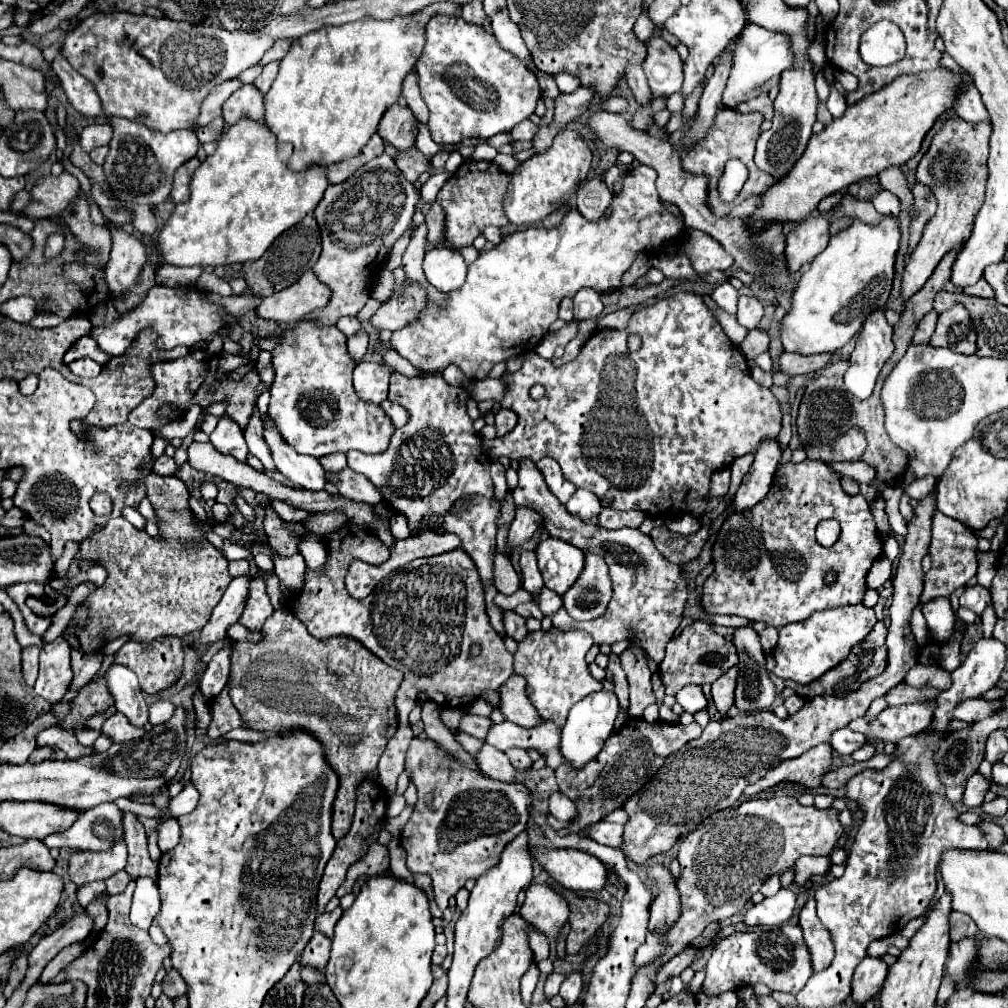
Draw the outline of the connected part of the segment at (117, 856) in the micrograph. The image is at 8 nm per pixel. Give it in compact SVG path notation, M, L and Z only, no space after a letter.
M119 838L109 850L93 852L93 850L77 850L69 858L69 878L81 886L91 880L107 880L113 872L125 868L127 862L127 846L125 840Z

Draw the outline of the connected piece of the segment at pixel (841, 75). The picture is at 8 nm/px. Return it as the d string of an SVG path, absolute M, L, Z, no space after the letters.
M835 70L835 80L837 80L847 92L853 92L853 88L857 90L857 86L859 86L857 78L851 76L851 74L847 74L847 72L843 72L843 70Z

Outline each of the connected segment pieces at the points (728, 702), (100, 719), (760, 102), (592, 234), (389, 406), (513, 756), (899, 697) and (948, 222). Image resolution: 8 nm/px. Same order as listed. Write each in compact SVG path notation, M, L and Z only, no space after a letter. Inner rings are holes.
M731 668L723 676L719 676L711 686L711 700L721 714L721 718L727 718L729 708L733 706L733 684L737 678L737 668Z
M109 706L109 708L107 708L107 710L103 712L103 714L97 714L97 716L91 716L91 718L89 718L87 722L85 722L85 726L87 726L87 728L95 728L95 730L101 730L103 722L105 722L105 720L107 720L107 718L109 718L111 714L115 714L115 712L117 712L117 710L115 710L113 706Z
M761 92L759 96L749 98L745 104L741 104L737 110L739 112L761 112L767 120L771 120L773 118L773 100L765 92Z
M649 166L633 168L623 184L623 192L613 198L611 218L601 218L599 222L589 222L577 210L571 210L563 222L551 230L545 228L525 228L513 232L503 238L501 244L493 246L491 250L477 256L475 262L469 264L467 280L461 288L449 292L443 316L435 316L435 304L427 300L427 306L419 314L419 318L407 324L401 330L395 330L391 336L393 348L407 358L415 368L425 372L443 372L449 364L455 364L467 378L481 380L487 378L491 368L499 362L515 354L531 352L539 338L549 332L549 326L557 320L559 302L565 296L573 296L581 288L595 288L597 292L607 292L609 288L621 286L623 272L633 264L637 252L651 252L659 250L667 242L675 240L685 228L683 220L669 214L661 200L657 198L655 190L657 172Z
M385 400L385 402L381 404L381 408L387 412L387 416L391 416L395 428L401 428L401 426L407 424L407 418L409 418L407 414L409 414L409 412L407 412L403 406L399 406L399 404L391 402L391 400Z
M511 748L509 752L507 752L507 758L511 760L511 764L513 764L513 768L517 768L517 770L529 770L531 768L531 758L527 756L527 752L525 750L519 750L519 748Z
M904 681L890 689L885 695L888 706L915 703L927 698L937 698L941 692L935 688L914 688Z
M953 116L943 122L941 130L933 136L929 150L921 158L917 172L915 172L915 180L917 180L917 184L931 188L931 192L937 198L937 212L927 222L927 226L923 230L923 238L917 244L917 248L913 250L913 254L905 266L903 290L901 290L903 302L909 300L909 296L913 292L923 288L923 284L933 274L933 270L937 268L939 260L945 254L961 248L961 244L967 240L967 236L973 228L973 220L975 220L975 216L983 204L983 196L985 196L985 182L989 176L989 168L987 168L989 136L991 136L989 122L973 124L973 122L961 120L959 116Z

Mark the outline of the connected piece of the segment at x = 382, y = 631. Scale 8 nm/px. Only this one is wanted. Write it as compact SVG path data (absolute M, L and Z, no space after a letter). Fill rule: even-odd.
M351 520L323 540L327 562L321 570L305 570L303 590L291 600L289 610L307 626L309 634L317 638L351 636L385 664L403 672L403 682L395 696L399 728L389 740L377 768L379 782L391 796L395 794L397 776L405 766L407 746L414 737L408 716L419 694L427 694L427 698L441 708L461 706L469 698L479 698L485 690L497 690L513 674L513 656L505 650L503 638L497 636L489 624L479 572L461 548L441 556L417 558L381 580L367 598L355 600L345 588L349 560L359 558L375 564L375 556L389 556L387 546L371 528ZM475 644L481 648L479 656L471 654L471 646Z

